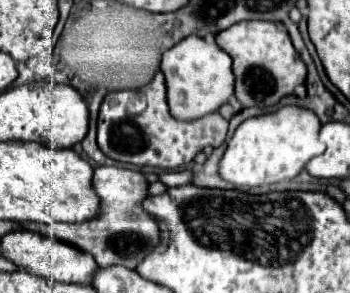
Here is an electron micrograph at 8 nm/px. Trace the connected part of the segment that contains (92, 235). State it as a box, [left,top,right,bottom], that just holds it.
[20,166,158,268]

